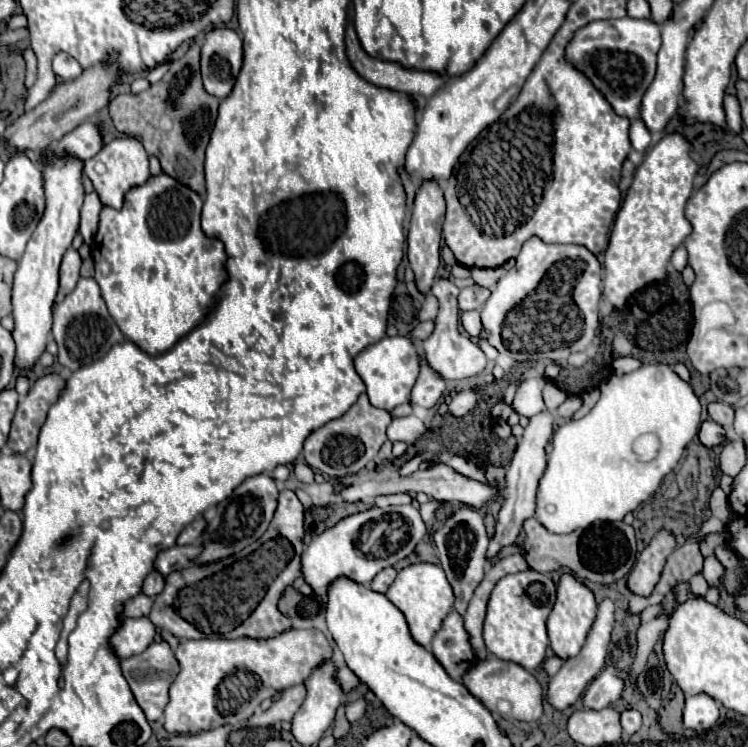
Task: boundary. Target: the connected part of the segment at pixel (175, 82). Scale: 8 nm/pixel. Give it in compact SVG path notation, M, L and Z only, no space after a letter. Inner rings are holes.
M193 44L185 52L185 56L175 60L169 72L149 90L137 96L131 96L131 94L115 96L109 102L109 112L119 132L141 140L145 150L159 158L161 168L165 172L193 186L193 190L197 190L203 196L205 194L203 160L205 160L209 134L215 126L217 106L219 106L219 100L207 94L203 88L201 72L199 72L199 46ZM165 114L169 114L169 122L171 122L171 128L167 128L167 132L161 128L161 118Z

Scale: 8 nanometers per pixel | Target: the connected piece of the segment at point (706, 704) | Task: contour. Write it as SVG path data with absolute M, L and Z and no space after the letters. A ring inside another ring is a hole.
M707 694L687 696L683 722L691 730L709 730L719 720L719 706Z

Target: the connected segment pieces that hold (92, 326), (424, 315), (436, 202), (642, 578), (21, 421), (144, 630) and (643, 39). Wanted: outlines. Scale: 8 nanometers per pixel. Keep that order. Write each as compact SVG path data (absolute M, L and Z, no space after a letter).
M79 278L75 290L65 296L61 304L57 304L53 312L53 336L59 346L57 360L69 370L77 370L83 364L91 364L93 360L105 356L113 344L125 340L113 318L109 316L99 292L99 284L93 278Z
M429 296L419 312L419 320L429 320L429 318L435 318L437 316L437 310L439 310L439 304L437 304L437 298L435 296Z
M423 180L415 194L415 202L413 202L413 210L411 210L411 224L409 224L409 234L407 234L409 264L415 272L415 282L423 294L429 294L429 288L435 282L435 272L441 262L439 252L441 252L443 218L445 218L445 198L443 198L441 186L435 180Z
M659 530L639 554L633 570L627 576L627 588L637 596L651 596L657 586L667 556L677 548L677 538L671 530Z
M45 374L43 378L35 380L27 396L19 402L15 418L11 422L7 444L13 452L25 454L27 450L37 446L37 436L47 418L47 410L53 402L57 402L63 388L65 380L59 374Z
M125 618L119 630L111 638L111 646L117 656L129 658L141 654L155 638L155 626L149 618Z
M625 16L617 20L595 20L575 32L565 46L565 60L591 80L591 84L613 106L615 114L633 120L639 114L645 90L653 82L659 46L659 24L651 18L635 20Z

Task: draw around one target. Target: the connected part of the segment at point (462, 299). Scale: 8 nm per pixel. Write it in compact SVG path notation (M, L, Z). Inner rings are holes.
M469 286L469 288L463 288L461 294L459 294L459 310L481 310L489 298L489 290L483 288L483 286Z

